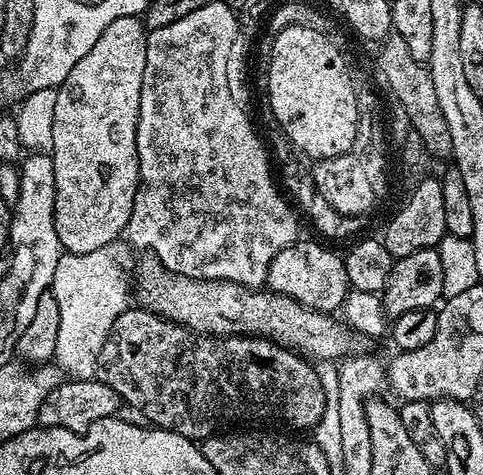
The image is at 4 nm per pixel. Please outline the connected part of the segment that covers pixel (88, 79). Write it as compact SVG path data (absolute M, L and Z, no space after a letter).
M123 17L114 19L102 35L98 35L98 43L90 47L90 51L83 59L74 63L70 75L57 89L57 103L54 110L53 149L51 159L54 163L54 227L58 231L60 248L66 253L89 253L98 251L98 247L106 247L121 240L122 234L130 223L130 211L134 211L134 195L140 185L140 164L138 163L138 143L136 142L136 128L138 127L138 111L142 103L142 71L146 71L146 43L149 30L140 17Z

